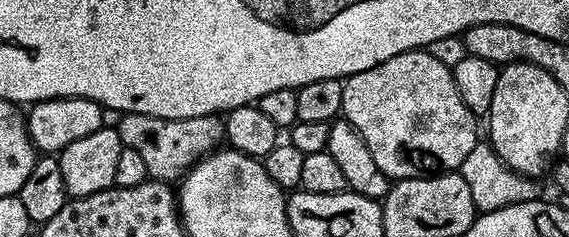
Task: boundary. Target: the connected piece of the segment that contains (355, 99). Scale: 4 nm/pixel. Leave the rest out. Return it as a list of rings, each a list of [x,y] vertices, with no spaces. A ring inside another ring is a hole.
[[[428,49],[408,50],[399,56],[391,56],[391,60],[383,60],[383,64],[367,68],[367,72],[344,79],[344,84],[341,105],[344,121],[351,123],[359,136],[367,140],[367,148],[371,148],[371,156],[375,156],[375,164],[383,168],[390,180],[460,171],[463,160],[467,160],[467,152],[477,146],[478,119],[467,108],[467,104],[463,104],[459,88],[455,88],[452,69],[439,64],[439,60],[435,60]]]

